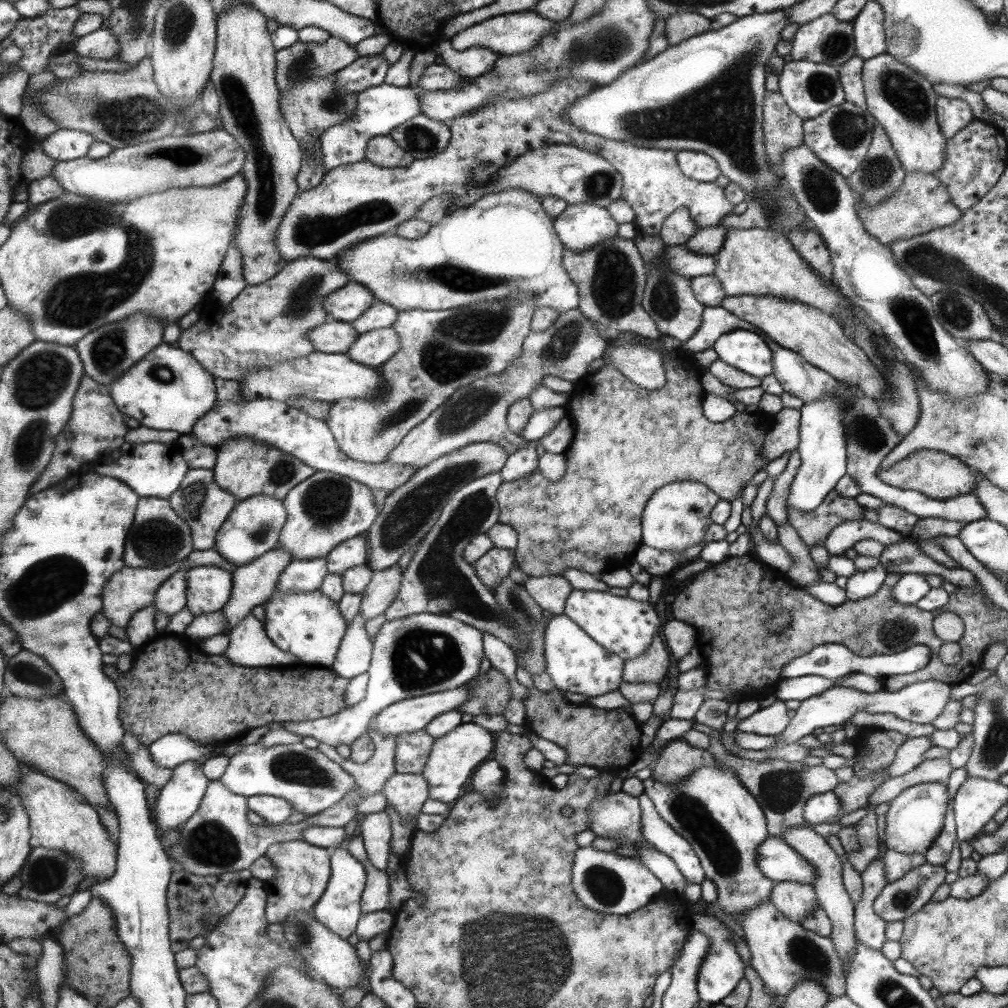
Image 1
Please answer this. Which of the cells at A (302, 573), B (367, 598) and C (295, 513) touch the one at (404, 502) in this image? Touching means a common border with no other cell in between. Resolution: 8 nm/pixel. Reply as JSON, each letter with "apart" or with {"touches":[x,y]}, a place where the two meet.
{"A":"apart","B":{"touches":[383,570]},"C":{"touches":[373,521]}}

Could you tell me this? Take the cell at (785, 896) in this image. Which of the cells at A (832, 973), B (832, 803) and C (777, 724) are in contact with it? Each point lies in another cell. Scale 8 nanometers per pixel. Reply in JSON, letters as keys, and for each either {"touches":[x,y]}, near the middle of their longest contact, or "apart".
{"A":{"touches":[782,912]},"B":"apart","C":"apart"}

